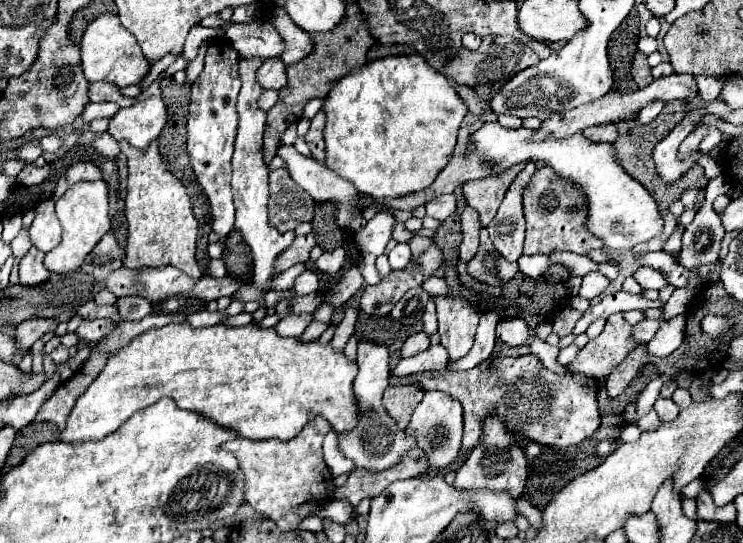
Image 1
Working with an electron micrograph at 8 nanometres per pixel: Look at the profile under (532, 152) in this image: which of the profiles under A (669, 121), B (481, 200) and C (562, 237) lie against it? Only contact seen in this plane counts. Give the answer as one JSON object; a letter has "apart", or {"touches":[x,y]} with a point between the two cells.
{"A":{"touches":[633,176]},"B":{"touches":[506,170]},"C":{"touches":[582,196]}}

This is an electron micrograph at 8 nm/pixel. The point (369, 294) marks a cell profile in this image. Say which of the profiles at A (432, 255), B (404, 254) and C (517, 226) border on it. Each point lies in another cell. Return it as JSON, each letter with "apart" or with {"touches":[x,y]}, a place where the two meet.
{"A":{"touches":[420,270]},"B":{"touches":[401,268]},"C":"apart"}

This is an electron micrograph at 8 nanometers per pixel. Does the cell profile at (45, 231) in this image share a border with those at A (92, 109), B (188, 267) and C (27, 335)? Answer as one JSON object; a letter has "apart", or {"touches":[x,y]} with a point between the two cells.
{"A":"apart","B":"apart","C":"apart"}

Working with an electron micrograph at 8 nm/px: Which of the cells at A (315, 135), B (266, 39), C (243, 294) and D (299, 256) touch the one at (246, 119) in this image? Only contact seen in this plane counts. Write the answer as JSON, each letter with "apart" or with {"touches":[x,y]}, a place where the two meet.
{"A":"apart","B":{"touches":[252,58]},"C":{"touches":[257,287]},"D":{"touches":[283,253]}}

